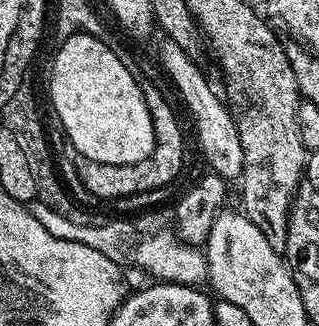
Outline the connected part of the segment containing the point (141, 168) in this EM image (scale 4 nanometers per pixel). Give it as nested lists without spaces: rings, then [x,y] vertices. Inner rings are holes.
[[[163,90],[153,92],[151,122],[154,123],[155,149],[150,158],[138,163],[116,164],[94,162],[90,158],[77,155],[75,160],[76,172],[78,172],[80,182],[88,191],[101,200],[124,198],[134,194],[140,196],[156,188],[165,189],[169,187],[170,182],[177,178],[184,162],[184,134],[173,108],[166,100],[166,96]]]

